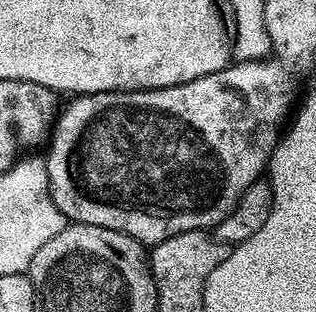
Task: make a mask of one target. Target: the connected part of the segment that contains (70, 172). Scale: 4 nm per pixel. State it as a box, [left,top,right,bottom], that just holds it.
[45,60,292,244]

